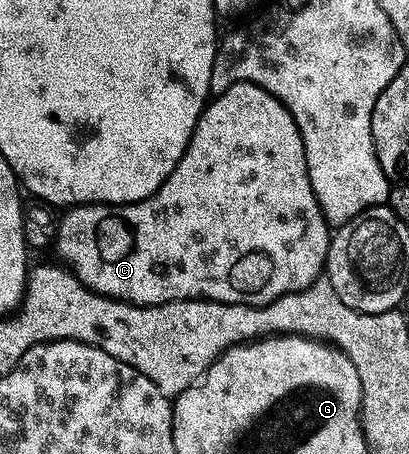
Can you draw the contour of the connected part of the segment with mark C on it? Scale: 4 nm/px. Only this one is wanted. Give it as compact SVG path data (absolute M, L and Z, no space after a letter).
M242 81L239 85L234 85L222 98L211 100L207 104L205 111L202 112L202 118L198 121L196 131L192 135L192 139L188 143L188 151L184 155L184 159L180 159L180 163L176 167L176 171L172 171L172 175L164 183L164 187L160 187L160 191L156 191L156 195L152 195L148 199L144 199L138 205L79 205L67 212L65 216L58 222L58 244L56 246L56 254L63 266L74 274L77 280L81 281L87 289L91 289L93 293L98 293L102 297L110 297L114 301L125 301L128 305L167 305L168 303L176 303L177 301L215 301L216 303L224 303L225 305L251 305L252 307L260 307L276 303L276 299L280 299L284 295L292 295L304 291L308 287L312 287L312 283L323 280L326 271L326 260L330 254L330 242L332 240L332 226L326 222L326 216L322 214L322 208L316 197L314 190L315 178L310 178L311 162L308 160L308 143L303 139L302 132L298 126L298 121L290 114L288 107L278 97L271 95L268 89L263 89L261 84L254 83L249 85L248 82Z

